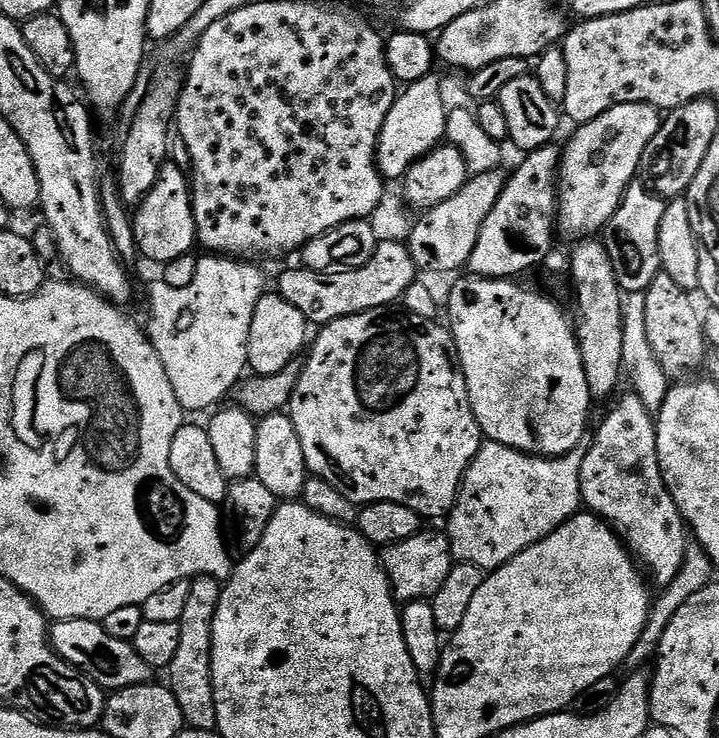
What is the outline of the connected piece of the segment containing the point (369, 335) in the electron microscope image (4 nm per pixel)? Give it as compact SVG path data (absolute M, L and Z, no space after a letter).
M392 306L375 308L323 325L307 349L308 361L303 361L287 411L298 430L309 473L330 482L350 502L357 506L398 502L422 518L444 518L456 504L464 472L480 449L482 433L470 406L451 331L436 320L396 310Z

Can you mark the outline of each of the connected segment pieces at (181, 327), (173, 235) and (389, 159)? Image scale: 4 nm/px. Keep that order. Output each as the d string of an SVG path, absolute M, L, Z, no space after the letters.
M204 254L198 259L190 286L172 289L156 282L152 288L152 313L148 316L146 335L158 358L162 358L166 378L174 386L174 398L178 398L185 413L215 409L245 375L254 306L266 294L264 272L252 264L255 263L240 258Z
M165 163L160 169L158 180L154 182L150 194L135 209L132 221L139 255L153 260L157 266L163 266L191 253L198 244L190 180L185 169L183 172L178 165L172 163Z
M429 74L418 82L407 85L398 95L390 114L383 123L382 134L376 147L376 164L385 181L403 181L409 170L426 154L441 147L448 129L448 105L442 96L440 80Z

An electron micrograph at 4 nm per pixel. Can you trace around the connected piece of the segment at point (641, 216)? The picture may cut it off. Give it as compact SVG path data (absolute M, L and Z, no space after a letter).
M637 178L624 191L618 210L602 229L602 243L610 254L610 266L614 266L614 278L625 293L644 292L662 271L658 250L658 226L662 226L662 214L666 203L651 187Z

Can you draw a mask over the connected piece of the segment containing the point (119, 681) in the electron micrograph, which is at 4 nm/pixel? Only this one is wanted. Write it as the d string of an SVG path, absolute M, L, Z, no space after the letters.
M58 620L51 625L50 643L52 651L62 657L70 666L86 674L99 688L115 690L147 684L153 679L154 669L142 662L138 650L131 640L110 638L103 623L98 620Z

